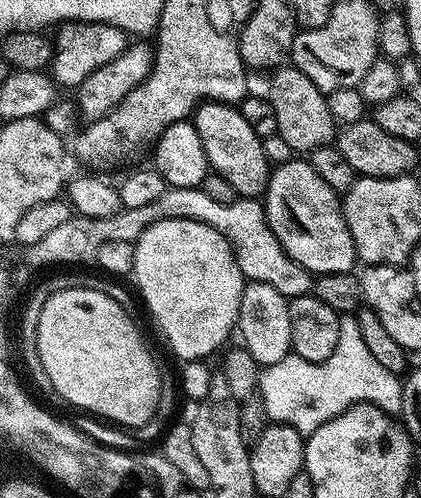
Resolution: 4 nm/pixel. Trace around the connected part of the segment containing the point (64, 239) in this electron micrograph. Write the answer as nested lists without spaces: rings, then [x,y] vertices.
[[[166,187],[165,192],[159,194],[159,198],[155,198],[155,202],[148,206],[122,208],[111,218],[70,215],[67,222],[62,222],[51,234],[47,234],[47,238],[28,245],[24,252],[33,264],[85,264],[88,260],[90,263],[103,242],[136,242],[143,230],[147,230],[147,226],[155,226],[155,222],[164,220],[194,220],[219,230],[219,234],[227,238],[235,254],[235,262],[239,262],[239,270],[246,281],[254,280],[267,286],[275,286],[275,290],[279,290],[279,294],[286,298],[310,295],[314,277],[283,250],[279,238],[275,238],[267,222],[265,205],[260,199],[238,198],[230,204],[214,202],[201,187]]]

